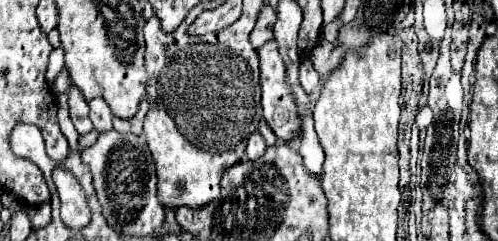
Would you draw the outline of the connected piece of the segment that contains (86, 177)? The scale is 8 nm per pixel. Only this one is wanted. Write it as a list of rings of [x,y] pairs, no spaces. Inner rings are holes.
[[[75,148],[75,150],[69,150],[69,158],[65,158],[63,166],[65,166],[67,170],[71,170],[71,172],[77,176],[79,182],[93,182],[91,170],[89,170],[89,166],[81,160],[81,154],[79,154],[77,148]]]

